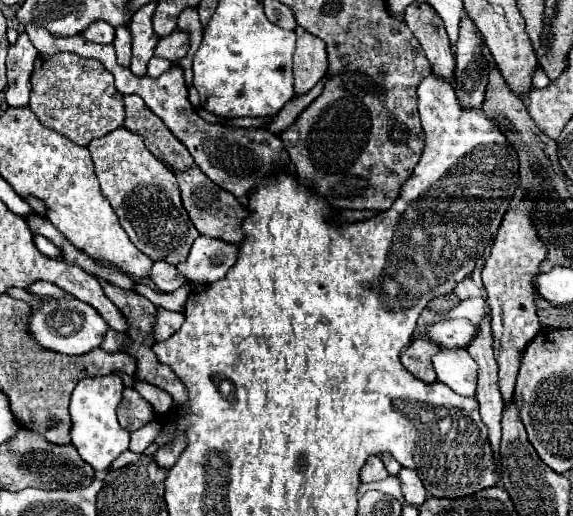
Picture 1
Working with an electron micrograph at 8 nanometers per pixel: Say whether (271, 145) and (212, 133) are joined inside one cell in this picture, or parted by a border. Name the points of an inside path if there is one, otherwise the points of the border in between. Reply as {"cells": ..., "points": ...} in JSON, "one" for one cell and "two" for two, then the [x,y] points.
{"cells":"one","points":[[273,153]]}

